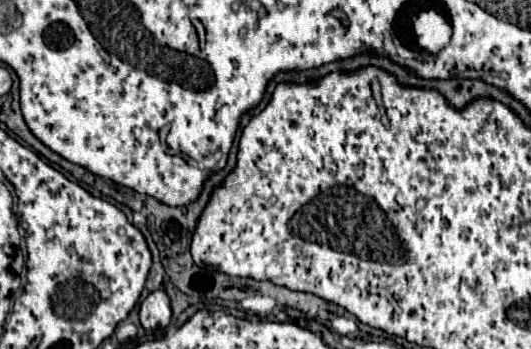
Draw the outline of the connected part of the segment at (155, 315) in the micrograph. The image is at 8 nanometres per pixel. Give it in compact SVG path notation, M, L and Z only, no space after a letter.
M165 291L149 293L149 297L139 307L139 317L141 317L141 325L147 331L167 327L171 323L171 305L167 293Z

